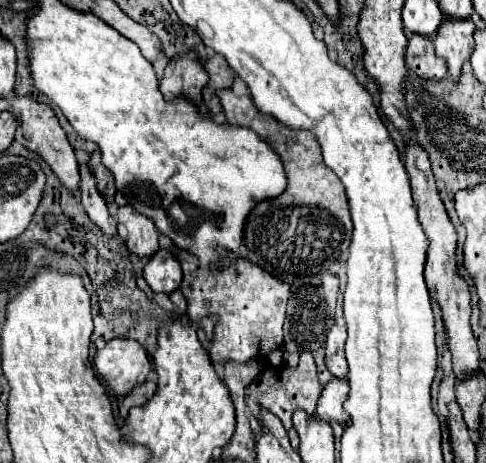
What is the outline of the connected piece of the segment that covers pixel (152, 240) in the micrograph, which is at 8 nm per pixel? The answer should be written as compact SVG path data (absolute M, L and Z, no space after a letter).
M126 205L118 209L118 223L128 229L128 249L140 257L150 257L158 251L160 231L154 227L152 219L146 219L142 213L134 211L134 207Z

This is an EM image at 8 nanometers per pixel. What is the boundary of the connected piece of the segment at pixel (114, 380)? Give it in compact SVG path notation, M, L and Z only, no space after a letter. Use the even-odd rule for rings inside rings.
M118 337L118 339L110 339L102 349L98 349L94 357L94 367L98 375L102 377L102 381L106 383L106 387L120 399L122 395L130 391L130 387L136 387L146 381L150 373L150 359L148 359L146 349L138 341Z

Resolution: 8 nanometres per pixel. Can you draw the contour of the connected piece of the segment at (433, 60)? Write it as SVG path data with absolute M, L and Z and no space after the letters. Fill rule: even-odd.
M414 35L408 41L406 65L410 71L426 79L442 79L446 75L446 61L438 59L434 53L432 39L422 39L422 35Z

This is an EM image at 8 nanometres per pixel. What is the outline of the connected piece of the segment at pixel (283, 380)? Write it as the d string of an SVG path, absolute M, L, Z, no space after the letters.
M304 351L300 355L300 363L298 363L296 369L290 369L286 365L276 367L276 369L272 369L272 365L270 365L270 367L262 369L254 377L254 381L246 387L246 405L254 413L254 417L258 421L262 419L262 413L260 413L262 407L268 409L270 413L274 413L284 423L284 427L292 435L292 439L296 439L296 431L292 429L292 413L296 409L304 409L306 413L314 413L320 393L322 393L322 385L320 385L318 377L316 377L316 365L314 365L312 353Z

